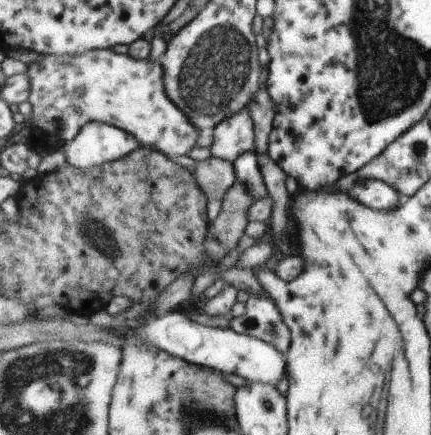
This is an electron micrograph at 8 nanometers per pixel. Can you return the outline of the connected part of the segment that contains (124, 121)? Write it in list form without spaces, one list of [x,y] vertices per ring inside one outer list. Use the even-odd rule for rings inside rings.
[[[99,49],[83,55],[58,56],[40,53],[37,61],[28,64],[28,72],[32,80],[29,101],[34,106],[31,122],[44,132],[56,134],[70,143],[88,122],[100,121],[126,130],[138,138],[142,147],[164,153],[167,157],[183,156],[196,146],[198,129],[188,115],[182,112],[171,97],[168,96],[164,82],[164,68],[161,63],[152,60],[134,60],[128,54],[116,54],[112,49]]]

